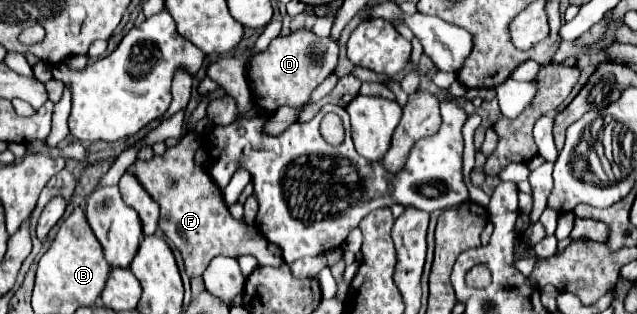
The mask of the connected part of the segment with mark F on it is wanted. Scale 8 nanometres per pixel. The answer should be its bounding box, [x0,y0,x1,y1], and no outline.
[128,133,282,277]

